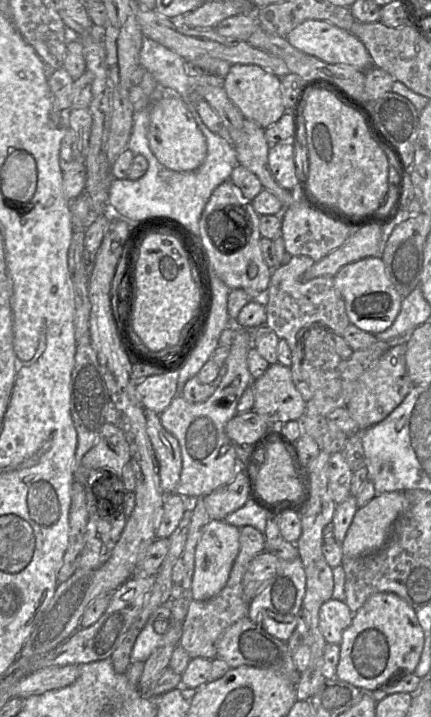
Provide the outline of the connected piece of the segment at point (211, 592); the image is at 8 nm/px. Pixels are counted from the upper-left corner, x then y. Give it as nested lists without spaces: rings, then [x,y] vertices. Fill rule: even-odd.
[[[212,519],[206,525],[195,550],[195,566],[191,587],[193,600],[211,599],[224,588],[239,553],[239,536],[240,528],[225,520]]]

